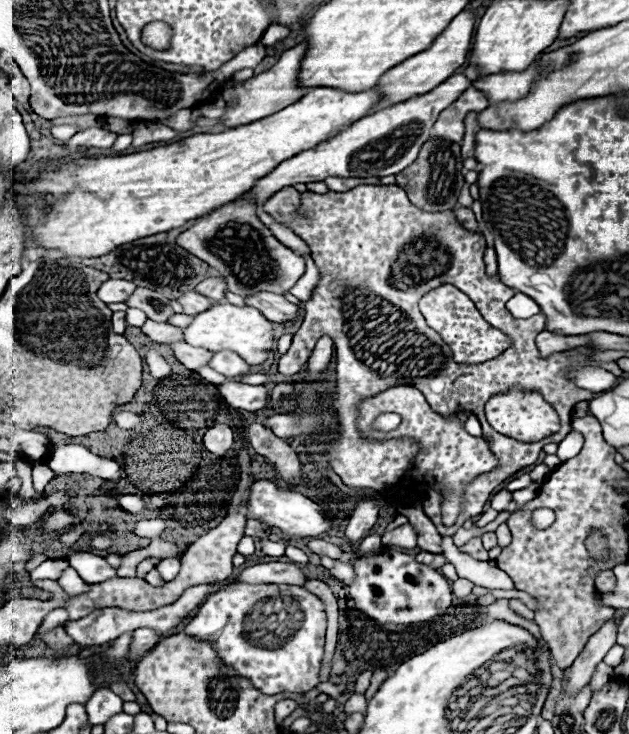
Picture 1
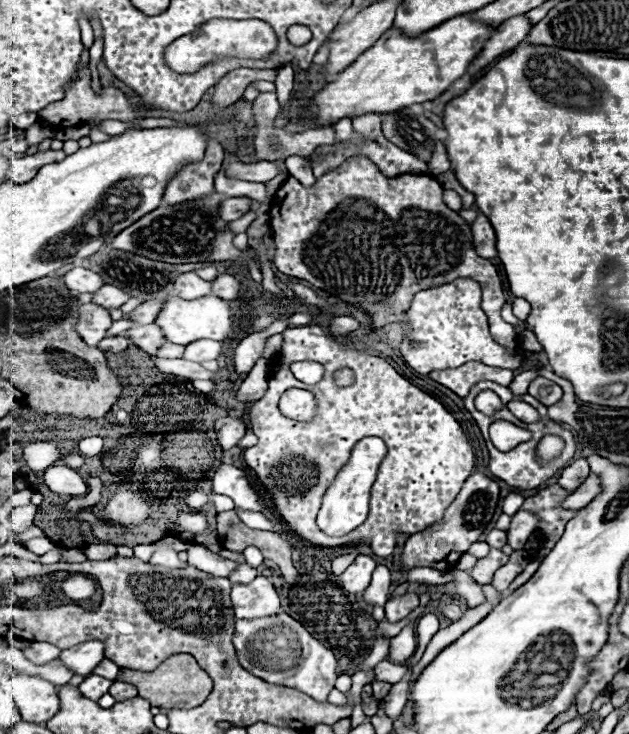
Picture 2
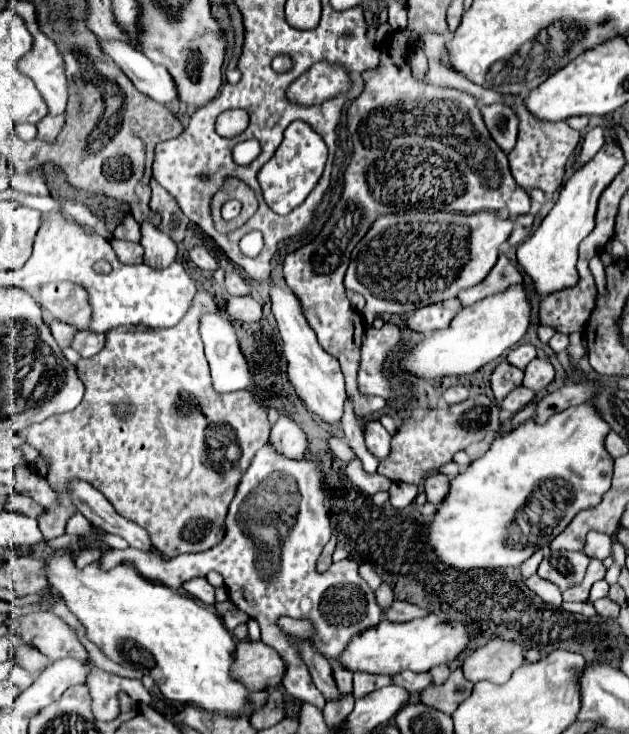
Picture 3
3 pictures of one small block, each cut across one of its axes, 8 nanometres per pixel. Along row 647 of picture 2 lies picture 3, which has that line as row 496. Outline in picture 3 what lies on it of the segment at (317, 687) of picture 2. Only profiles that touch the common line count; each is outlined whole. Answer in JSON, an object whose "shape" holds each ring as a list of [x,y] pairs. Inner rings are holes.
{"shape":[[[266,444],[258,450],[238,484],[224,522],[224,540],[220,544],[200,554],[180,554],[170,560],[164,560],[154,552],[146,554],[134,548],[106,550],[98,562],[104,570],[130,562],[144,578],[166,584],[168,588],[180,588],[182,582],[216,570],[226,582],[230,602],[260,624],[262,642],[276,648],[288,662],[288,674],[284,676],[284,688],[288,694],[322,708],[326,704],[322,692],[312,686],[310,672],[302,666],[288,634],[276,630],[276,618],[310,618],[316,626],[314,646],[326,658],[342,656],[352,636],[382,620],[376,596],[362,580],[356,560],[346,558],[333,562],[326,572],[316,570],[316,558],[326,540],[332,536],[324,494],[324,476],[316,462],[282,458]]]}

